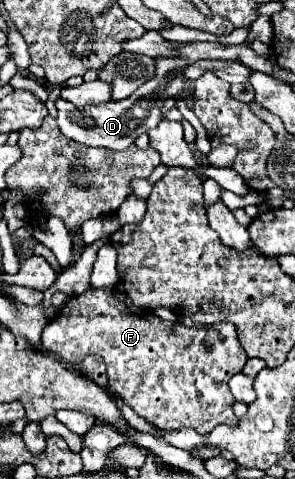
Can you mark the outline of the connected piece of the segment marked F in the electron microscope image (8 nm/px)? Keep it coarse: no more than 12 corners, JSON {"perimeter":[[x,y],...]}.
{"perimeter":[[125,292],[69,296],[41,344],[165,432],[237,426],[231,322],[185,328]]}

